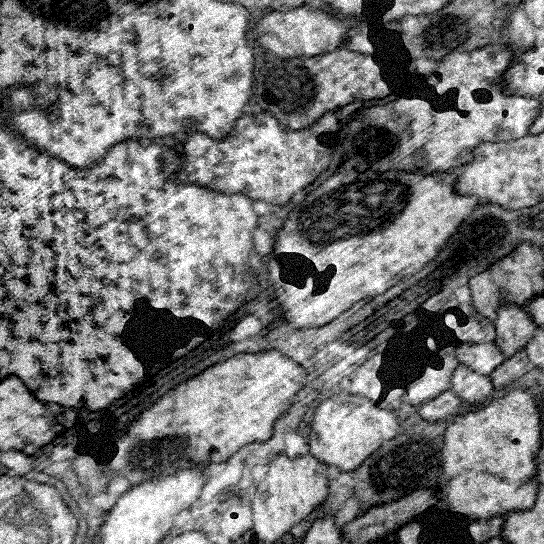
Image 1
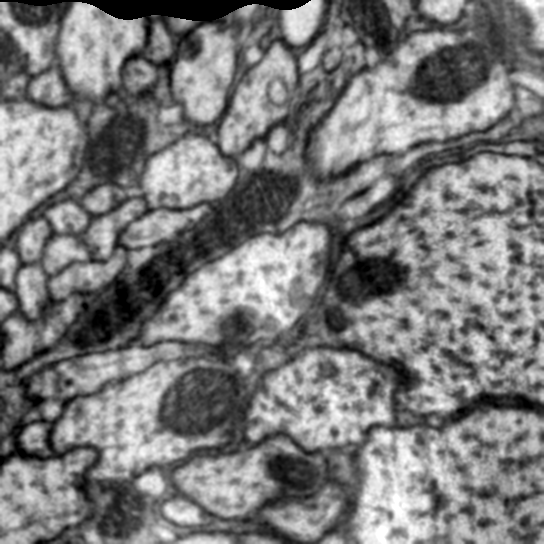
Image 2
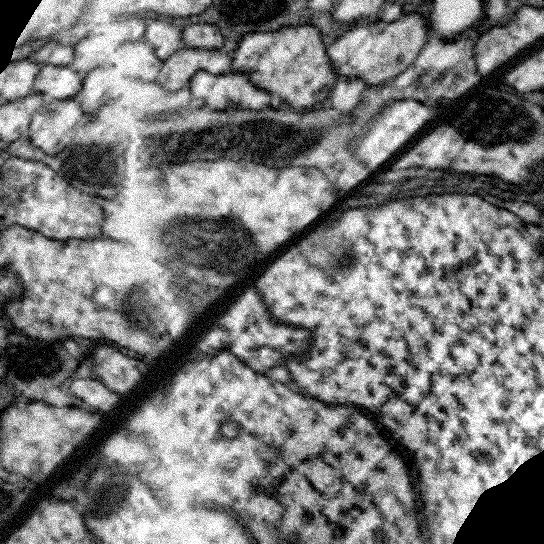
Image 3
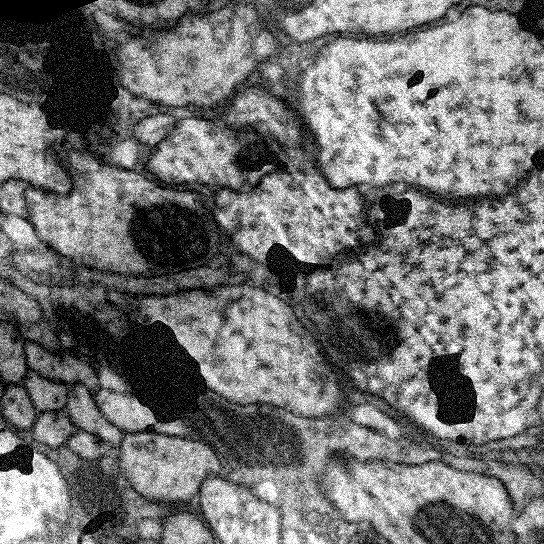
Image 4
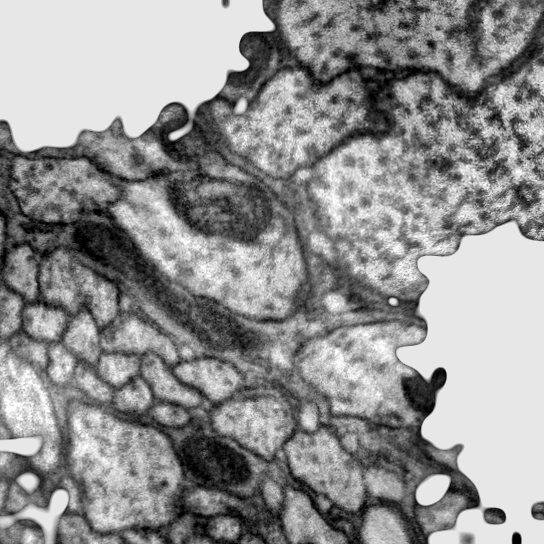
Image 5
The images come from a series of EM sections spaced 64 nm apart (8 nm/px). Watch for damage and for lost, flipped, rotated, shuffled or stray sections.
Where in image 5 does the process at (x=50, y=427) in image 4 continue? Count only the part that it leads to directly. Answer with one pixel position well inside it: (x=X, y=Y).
(x=135, y=399)

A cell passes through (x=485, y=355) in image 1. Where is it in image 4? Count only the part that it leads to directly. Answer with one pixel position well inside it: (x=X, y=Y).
(x=46, y=395)

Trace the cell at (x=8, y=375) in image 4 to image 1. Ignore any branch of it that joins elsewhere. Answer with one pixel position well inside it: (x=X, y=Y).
(x=514, y=328)

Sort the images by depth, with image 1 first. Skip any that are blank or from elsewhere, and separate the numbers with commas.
1, 5, 3, 2, 4

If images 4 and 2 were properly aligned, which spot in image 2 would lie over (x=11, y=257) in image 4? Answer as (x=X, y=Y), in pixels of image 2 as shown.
(x=42, y=387)

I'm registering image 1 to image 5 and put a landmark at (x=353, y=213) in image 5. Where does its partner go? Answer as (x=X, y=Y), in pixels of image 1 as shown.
(x=211, y=247)

